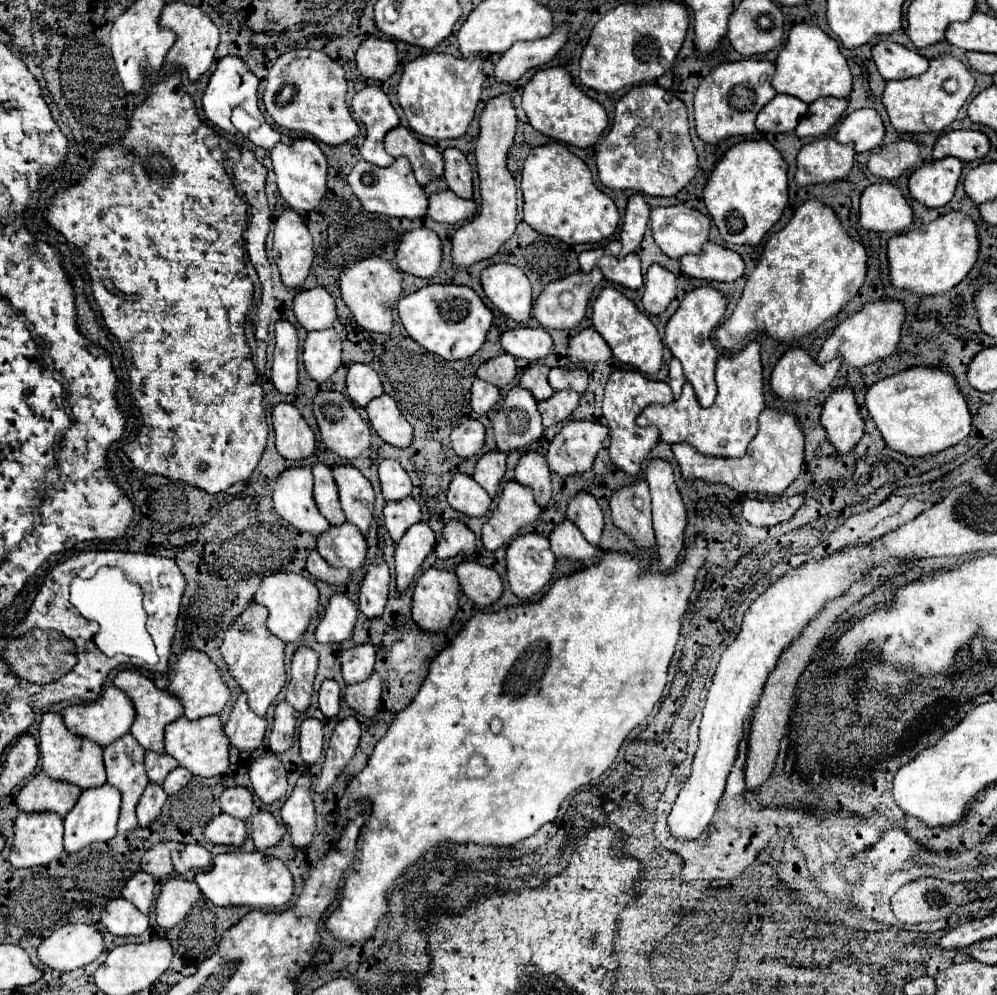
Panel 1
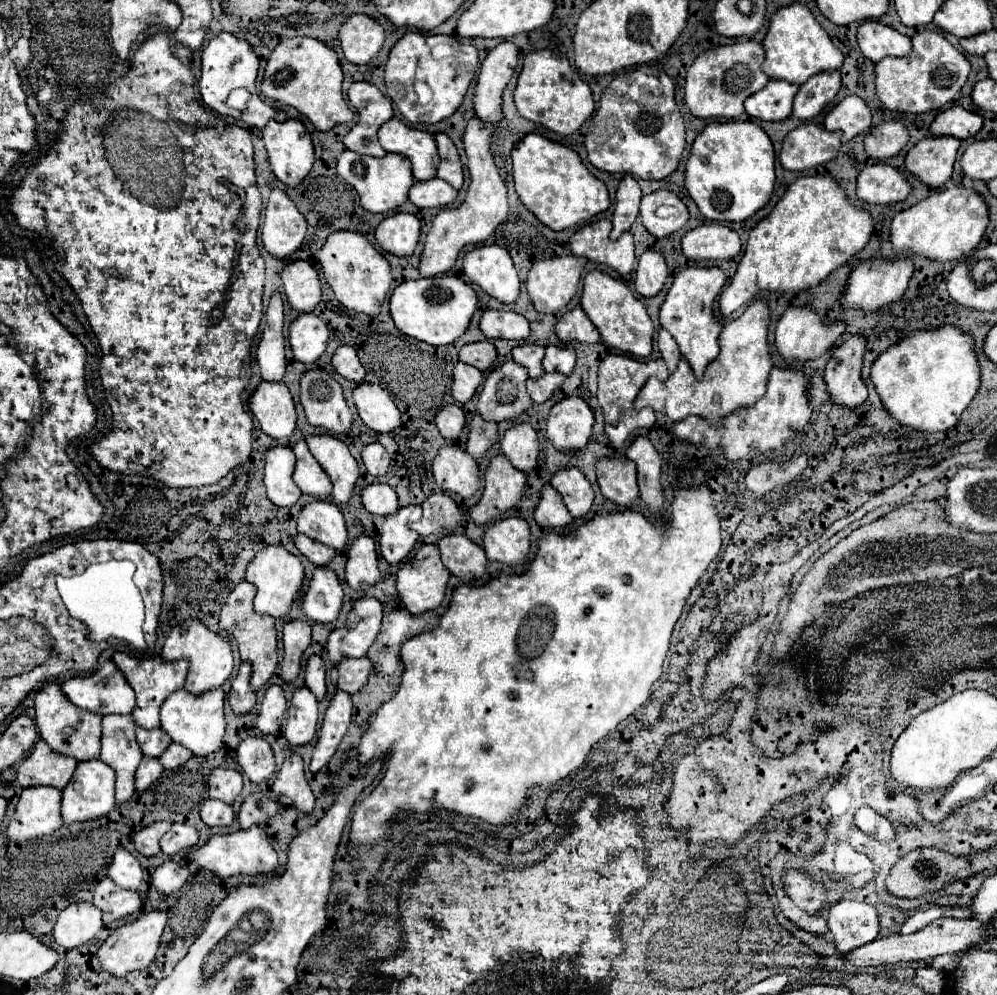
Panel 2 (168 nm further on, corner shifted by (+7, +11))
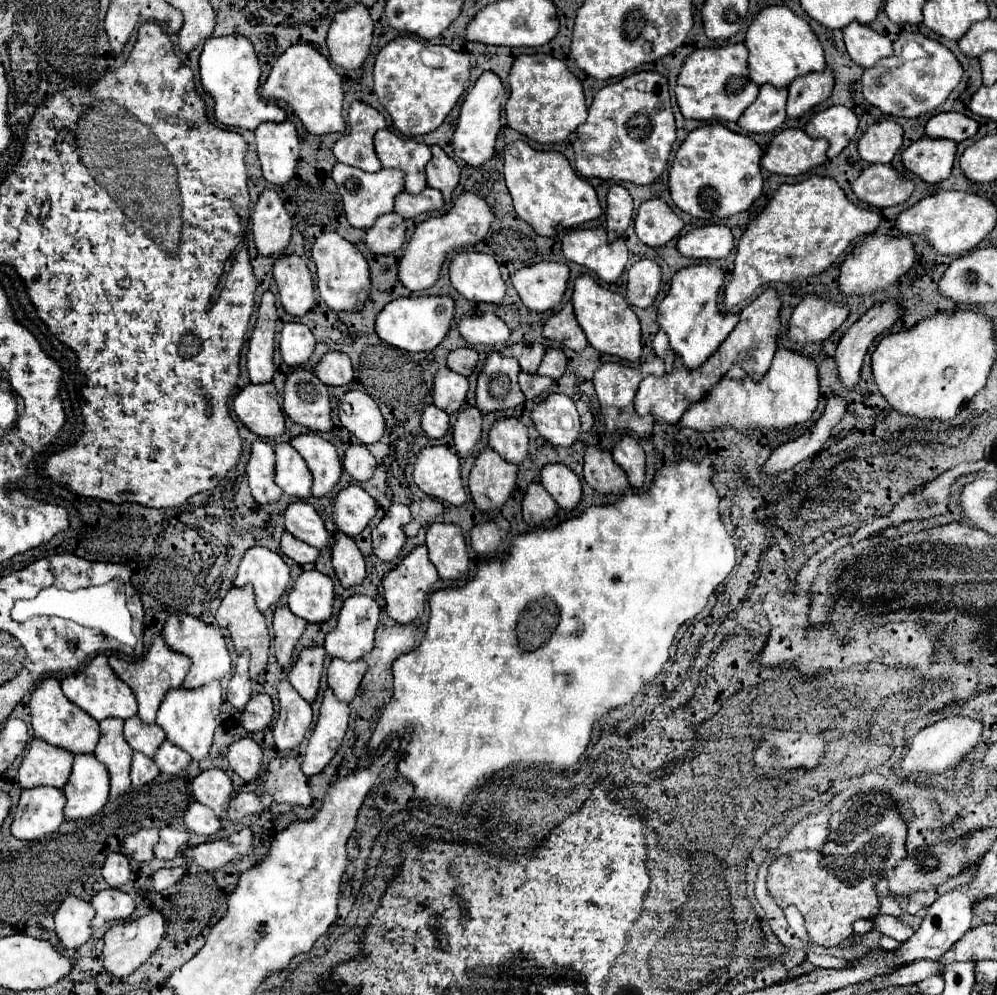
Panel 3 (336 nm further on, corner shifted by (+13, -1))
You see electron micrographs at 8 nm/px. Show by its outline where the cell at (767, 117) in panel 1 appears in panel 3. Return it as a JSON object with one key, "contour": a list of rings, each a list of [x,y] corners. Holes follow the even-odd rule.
{"contour":[[[760,85],[756,101],[740,115],[738,125],[748,133],[772,133],[786,119],[786,89]]]}

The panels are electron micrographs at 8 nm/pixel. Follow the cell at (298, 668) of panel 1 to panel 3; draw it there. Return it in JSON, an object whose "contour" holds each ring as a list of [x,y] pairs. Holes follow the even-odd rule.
{"contour":[[[286,605],[276,607],[274,611],[274,649],[276,649],[276,659],[282,667],[288,667],[292,663],[292,651],[296,647],[296,641],[306,629],[306,623],[302,617],[296,617]]]}

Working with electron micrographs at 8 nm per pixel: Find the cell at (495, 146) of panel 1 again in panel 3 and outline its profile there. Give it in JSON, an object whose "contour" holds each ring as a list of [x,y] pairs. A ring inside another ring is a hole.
{"contour":[[[462,193],[446,215],[428,217],[416,225],[414,235],[410,243],[406,245],[406,251],[402,253],[398,263],[398,281],[412,293],[430,289],[440,275],[446,253],[460,249],[464,245],[476,245],[478,241],[482,241],[490,229],[492,219],[494,219],[494,213],[490,211],[490,207],[486,205],[482,197],[474,193]]]}

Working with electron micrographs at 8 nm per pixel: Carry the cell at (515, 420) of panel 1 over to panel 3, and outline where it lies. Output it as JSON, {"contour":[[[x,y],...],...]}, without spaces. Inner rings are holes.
{"contour":[[[490,353],[478,375],[476,407],[482,411],[504,411],[524,401],[518,387],[520,365],[512,357]]]}

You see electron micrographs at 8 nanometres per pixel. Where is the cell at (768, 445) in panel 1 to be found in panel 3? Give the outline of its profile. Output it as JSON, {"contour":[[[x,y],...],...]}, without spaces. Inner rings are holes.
{"contour":[[[778,347],[770,369],[754,381],[746,375],[740,363],[732,365],[726,377],[702,399],[690,405],[680,419],[680,427],[692,427],[698,431],[712,431],[722,425],[738,425],[742,431],[750,433],[752,429],[768,429],[768,427],[786,427],[798,425],[812,417],[820,399],[818,389],[818,367],[812,357],[802,355],[798,351],[788,351]]]}

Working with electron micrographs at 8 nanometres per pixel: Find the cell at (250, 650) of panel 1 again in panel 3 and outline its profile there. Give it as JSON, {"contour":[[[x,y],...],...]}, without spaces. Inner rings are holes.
{"contour":[[[244,585],[244,587],[232,587],[218,611],[214,613],[216,621],[220,627],[226,627],[230,631],[230,637],[234,641],[234,647],[236,647],[236,653],[242,653],[244,649],[250,651],[250,677],[254,679],[268,663],[268,647],[270,647],[270,637],[268,637],[268,629],[266,629],[266,621],[264,621],[264,615],[258,611],[256,603],[254,603],[254,591],[252,591],[252,585]]]}

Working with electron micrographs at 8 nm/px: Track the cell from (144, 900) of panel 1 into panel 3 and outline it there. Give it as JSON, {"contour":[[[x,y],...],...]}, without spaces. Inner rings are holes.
{"contour":[[[112,851],[102,867],[102,877],[106,879],[106,883],[110,887],[120,887],[124,883],[128,883],[130,877],[130,863],[126,859],[126,855]]]}

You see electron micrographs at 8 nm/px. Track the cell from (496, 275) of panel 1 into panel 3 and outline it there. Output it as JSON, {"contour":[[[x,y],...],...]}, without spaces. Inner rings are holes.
{"contour":[[[460,251],[454,255],[450,261],[450,283],[470,301],[502,303],[506,293],[496,259],[478,251]]]}

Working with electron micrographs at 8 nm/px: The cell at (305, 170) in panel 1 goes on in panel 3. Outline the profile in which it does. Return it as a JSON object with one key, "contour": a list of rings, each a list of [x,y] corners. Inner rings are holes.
{"contour":[[[262,123],[256,129],[256,147],[262,175],[270,183],[284,185],[294,177],[300,155],[300,141],[294,123]]]}

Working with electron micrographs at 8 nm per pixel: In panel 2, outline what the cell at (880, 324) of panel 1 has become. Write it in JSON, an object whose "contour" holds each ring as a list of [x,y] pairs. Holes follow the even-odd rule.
{"contour":[[[884,259],[860,263],[848,277],[846,291],[840,299],[842,309],[862,309],[864,313],[874,313],[874,311],[880,311],[882,307],[898,303],[908,287],[912,271],[914,271],[914,267],[912,267],[910,259],[896,259],[894,263],[884,261]]]}

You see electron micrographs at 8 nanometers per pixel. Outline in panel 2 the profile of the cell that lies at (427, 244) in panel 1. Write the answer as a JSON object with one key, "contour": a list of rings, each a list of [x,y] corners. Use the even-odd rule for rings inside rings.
{"contour":[[[396,213],[378,225],[376,241],[396,257],[410,257],[418,247],[420,227],[420,221],[412,213]]]}

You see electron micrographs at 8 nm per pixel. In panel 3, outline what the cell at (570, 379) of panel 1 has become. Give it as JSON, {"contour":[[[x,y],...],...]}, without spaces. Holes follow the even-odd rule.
{"contour":[[[554,347],[546,349],[546,355],[538,367],[538,373],[548,375],[552,379],[560,379],[564,369],[566,369],[566,357],[564,357],[562,349],[554,349]]]}

